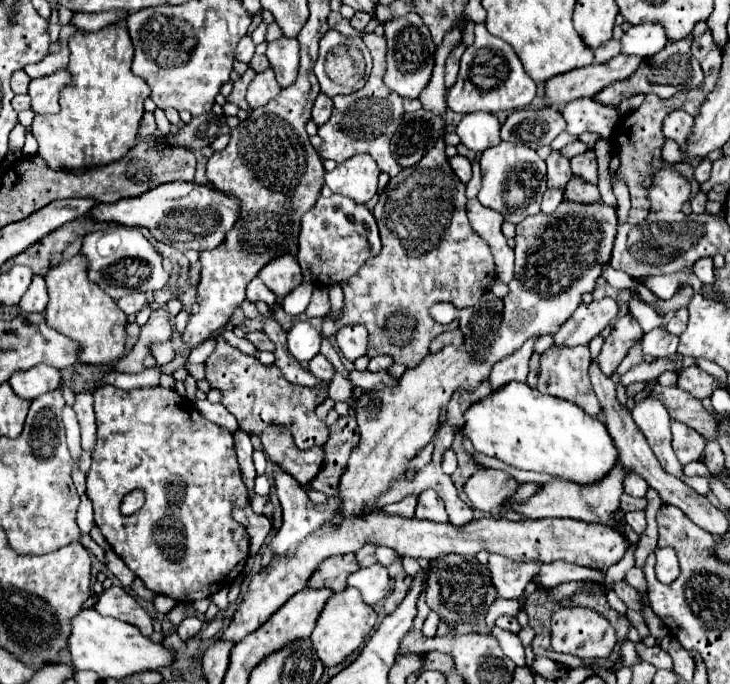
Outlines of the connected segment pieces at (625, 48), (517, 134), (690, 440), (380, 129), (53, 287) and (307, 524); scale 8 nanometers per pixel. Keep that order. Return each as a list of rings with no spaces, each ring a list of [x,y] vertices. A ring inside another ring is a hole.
[[[640,24],[640,26],[630,26],[630,30],[624,32],[622,36],[622,54],[626,56],[654,56],[660,48],[666,46],[666,34],[660,24]]]
[[[552,108],[542,110],[516,110],[502,124],[500,138],[504,142],[524,144],[532,150],[550,144],[562,130],[566,122],[560,112]]]
[[[672,420],[672,444],[678,460],[682,464],[688,464],[692,460],[700,460],[708,438],[700,436],[696,430],[688,430],[688,426],[684,426],[682,422]]]
[[[364,34],[362,40],[374,58],[372,74],[362,90],[352,92],[348,96],[332,98],[334,114],[332,114],[330,122],[326,122],[324,126],[318,128],[318,136],[322,138],[322,146],[318,152],[322,158],[330,158],[338,164],[342,164],[344,160],[348,160],[356,154],[370,154],[374,158],[374,162],[378,164],[378,168],[382,172],[390,174],[390,178],[394,178],[394,176],[398,176],[398,172],[402,172],[402,166],[394,160],[394,156],[390,152],[390,140],[402,122],[404,106],[402,106],[402,98],[396,92],[390,92],[390,88],[386,88],[382,82],[382,76],[386,70],[386,60],[384,60],[386,42],[384,42],[384,38],[374,36],[374,34]]]
[[[80,254],[68,262],[62,262],[60,266],[50,268],[50,272],[46,274],[46,284],[50,296],[48,306],[44,310],[46,322],[50,328],[78,342],[80,348],[78,360],[82,364],[100,366],[100,364],[116,362],[124,356],[128,318],[116,306],[116,302],[110,300],[110,296],[106,296],[106,292],[102,292],[94,282],[88,280],[86,260],[82,260]]]
[[[278,466],[274,470],[274,480],[276,480],[276,494],[282,504],[282,528],[276,532],[276,536],[270,542],[270,548],[274,556],[286,556],[286,552],[294,546],[298,546],[308,534],[316,532],[326,520],[330,520],[330,512],[334,512],[334,498],[326,504],[312,504],[312,500],[306,494],[306,488],[298,484],[290,474],[284,474]]]

